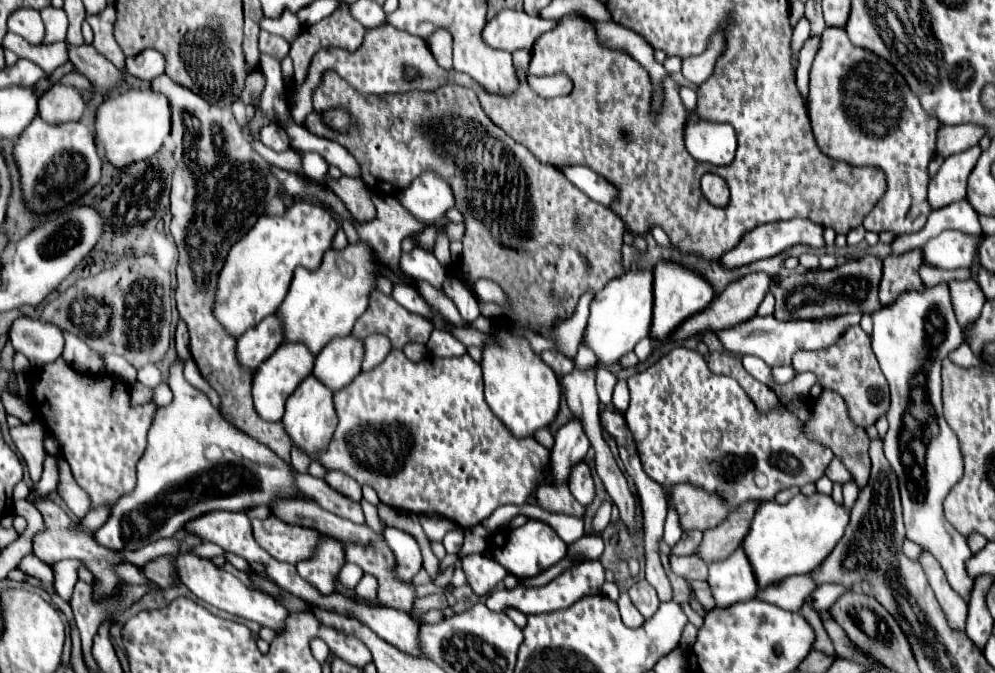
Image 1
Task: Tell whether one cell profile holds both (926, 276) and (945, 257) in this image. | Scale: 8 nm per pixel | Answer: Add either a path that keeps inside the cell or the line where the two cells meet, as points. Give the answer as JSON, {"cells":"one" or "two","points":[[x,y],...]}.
{"cells":"two","points":[[926,263],[933,265],[937,268],[944,268],[945,270],[954,270],[957,268],[970,268]]}

